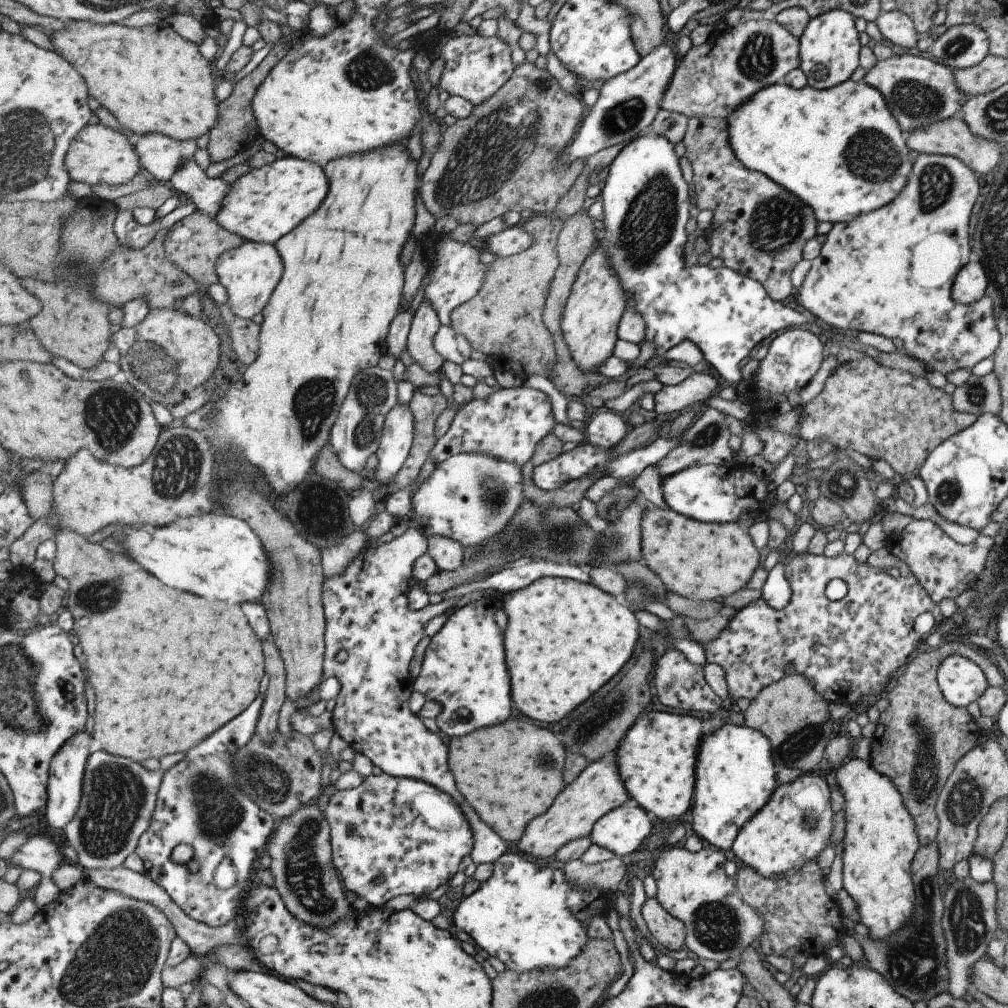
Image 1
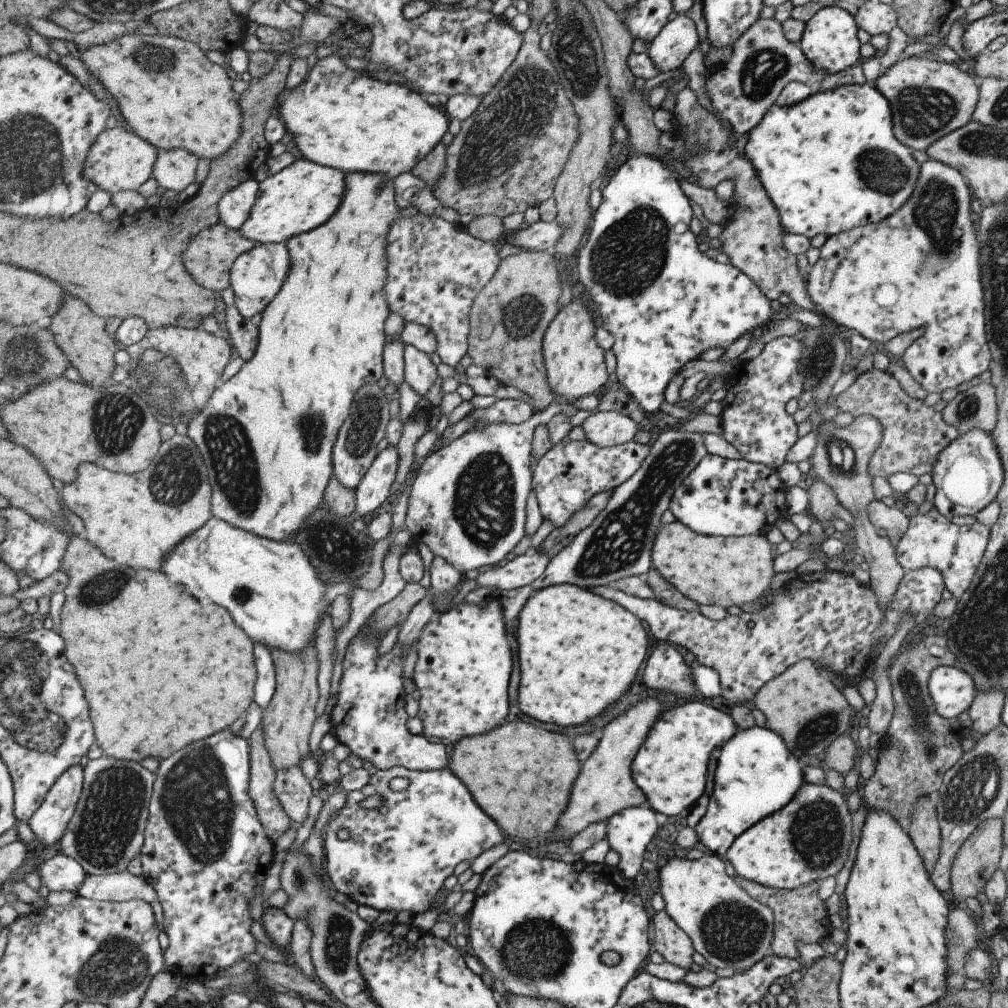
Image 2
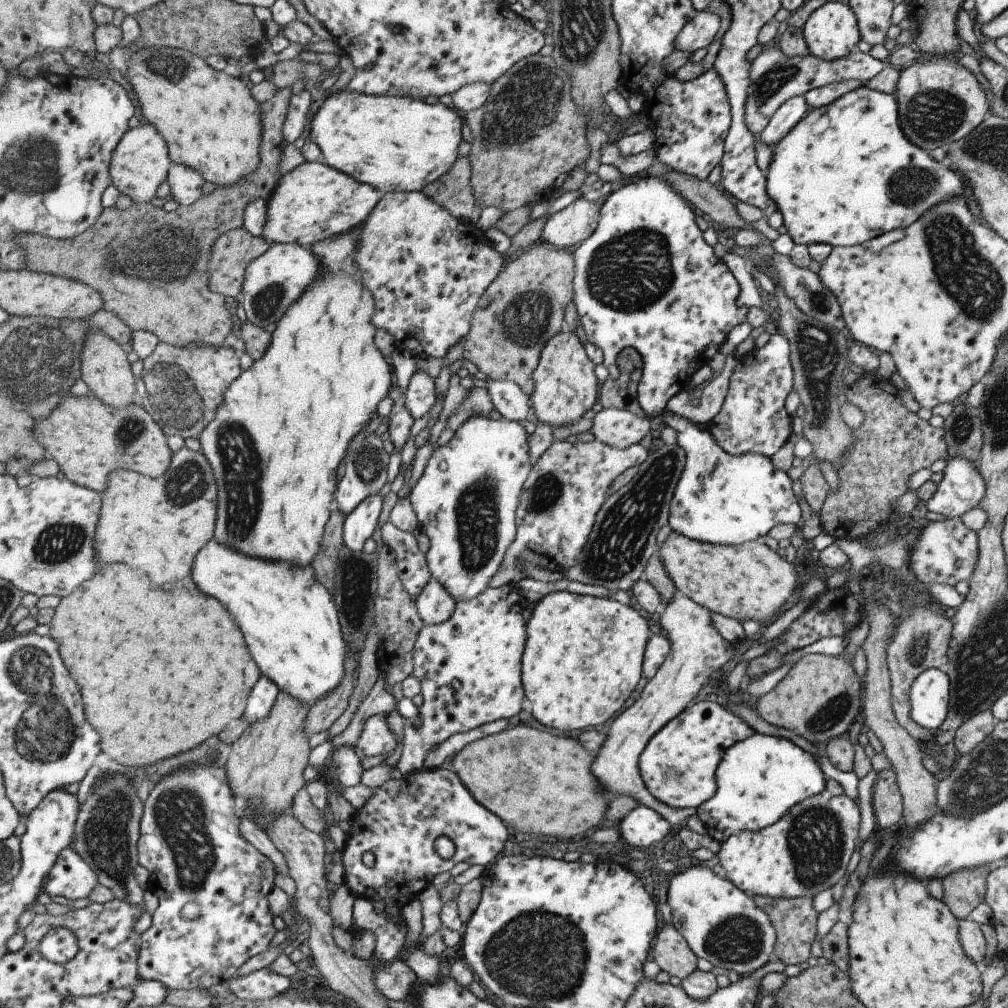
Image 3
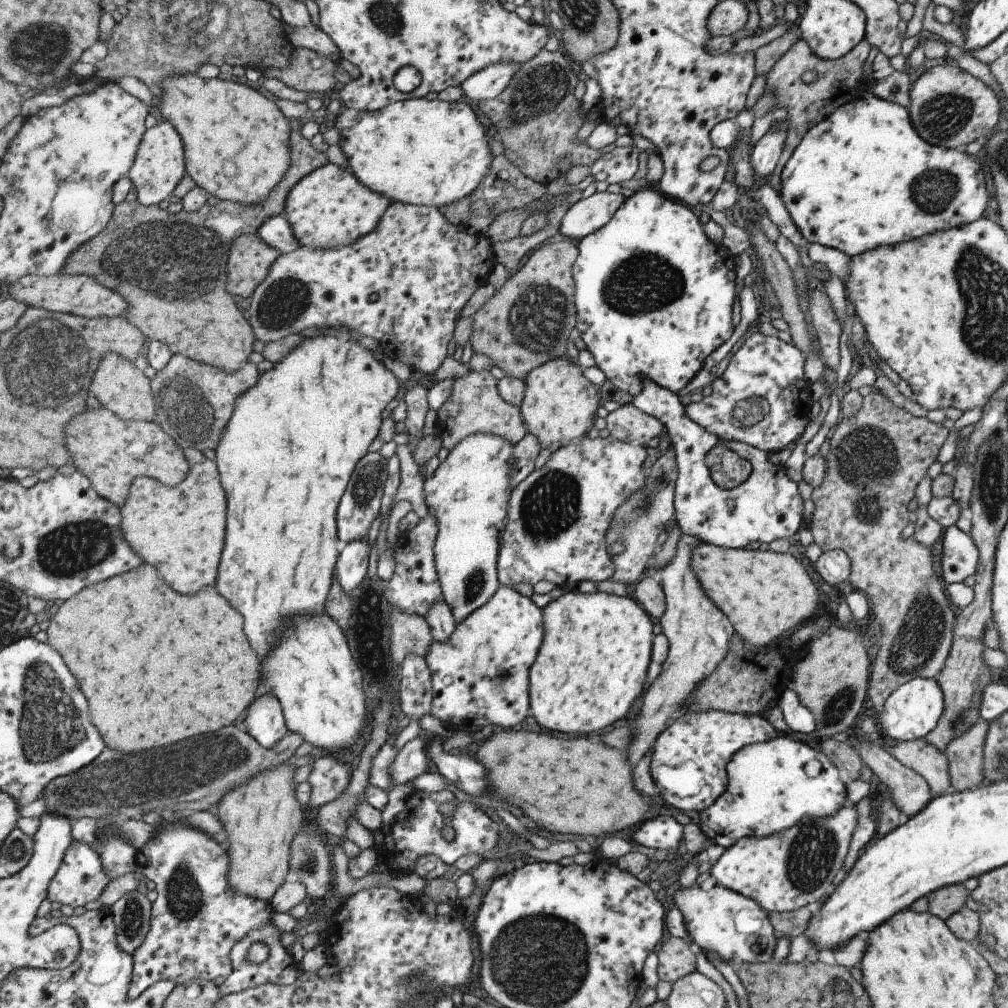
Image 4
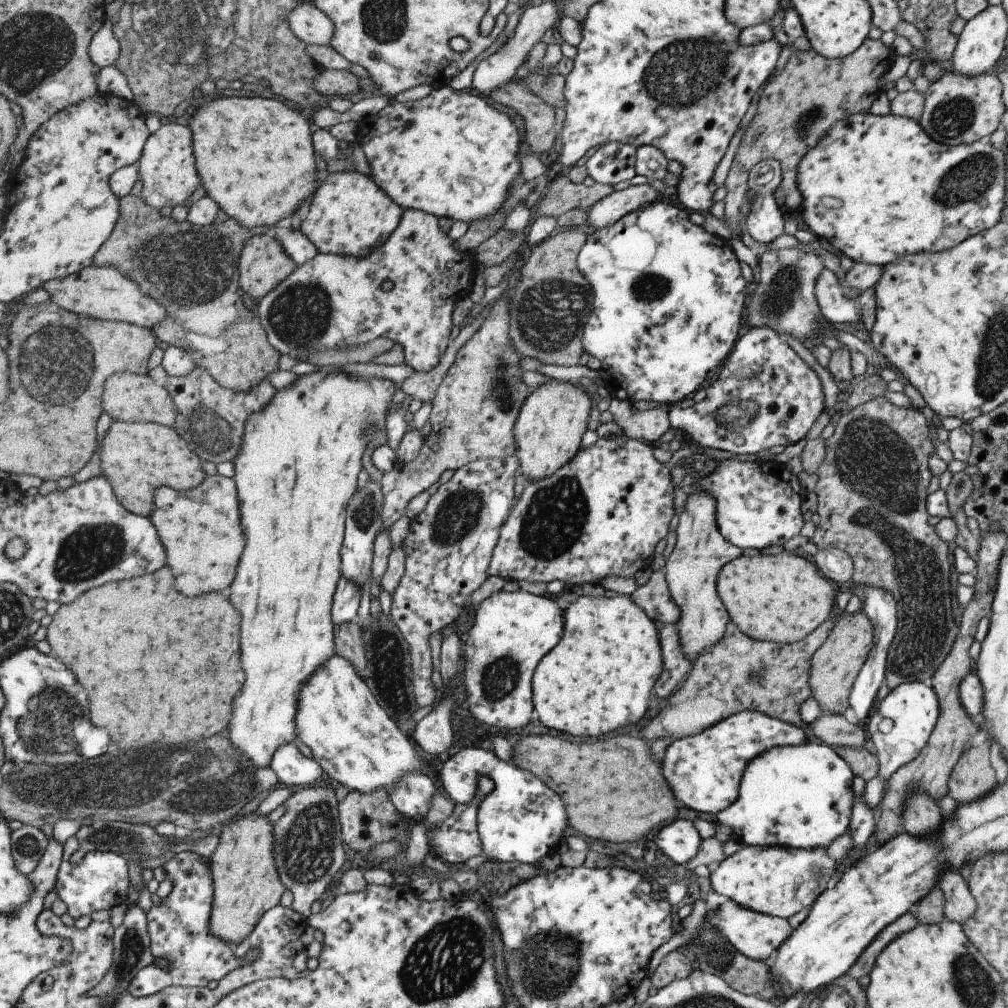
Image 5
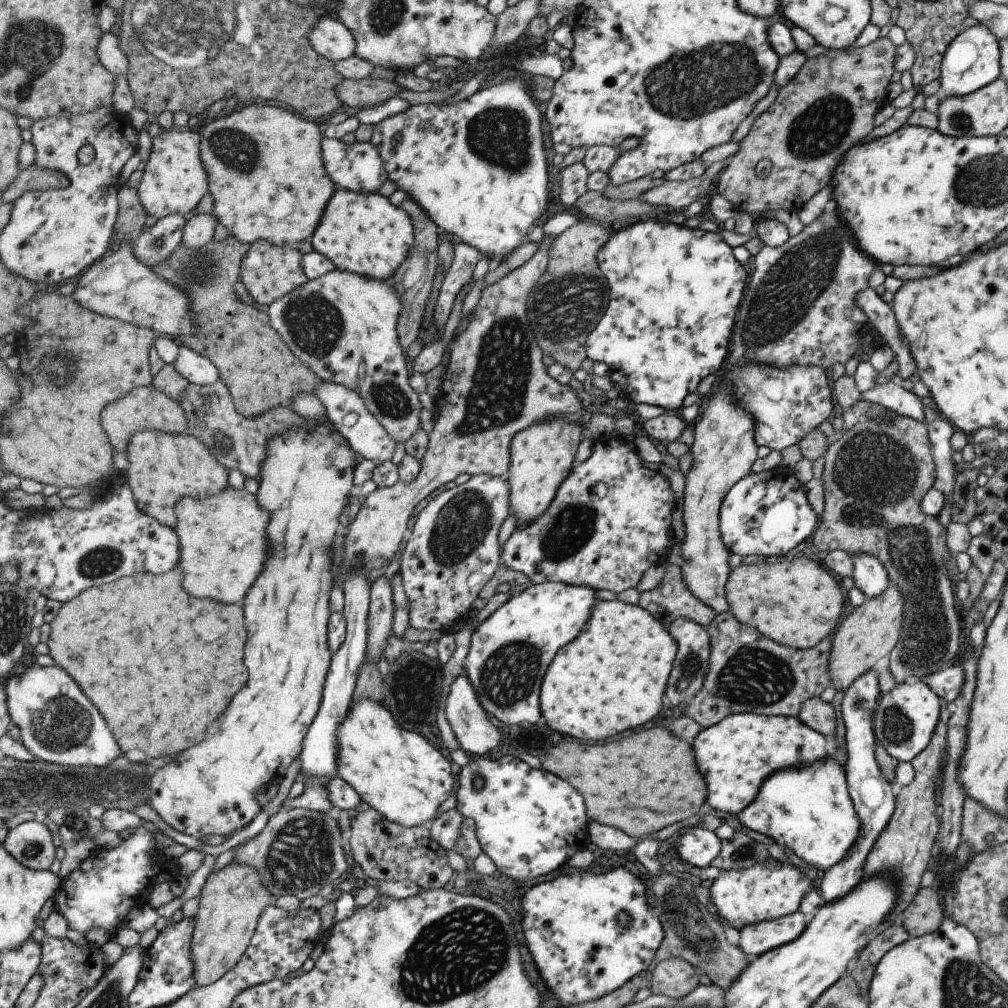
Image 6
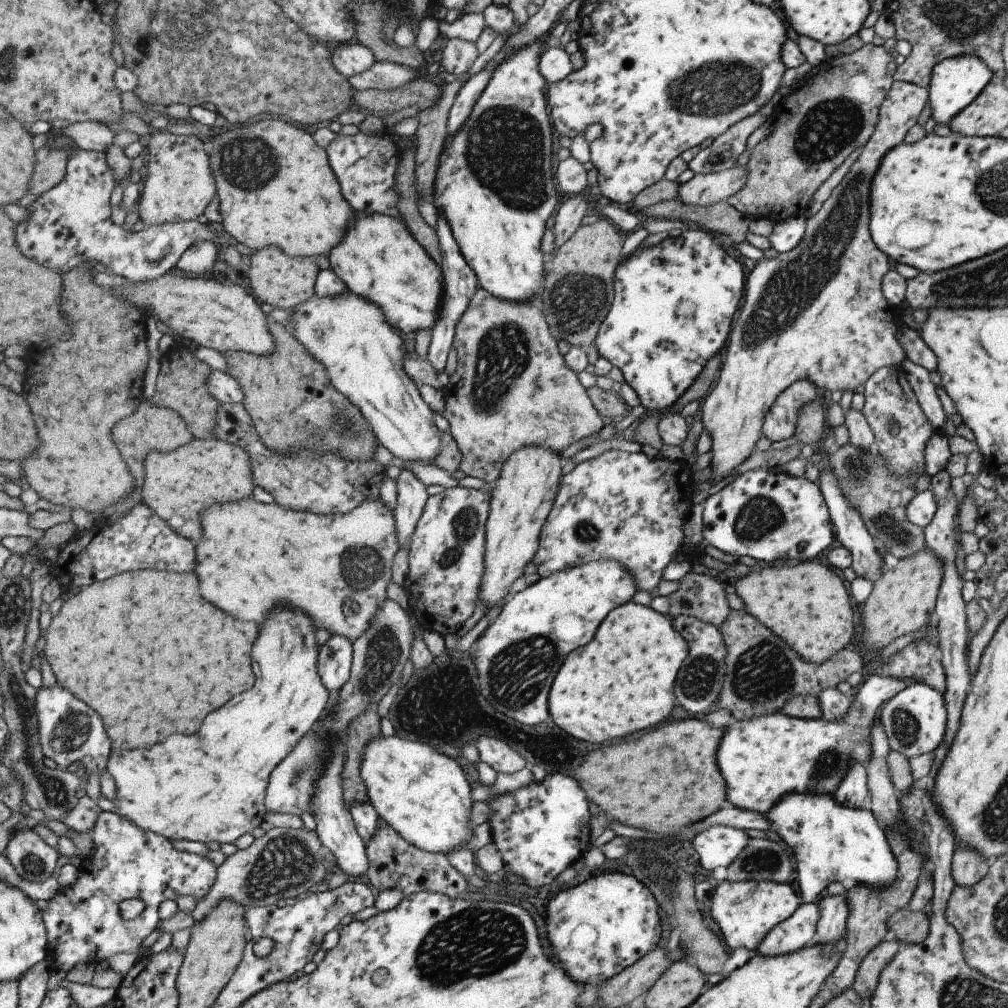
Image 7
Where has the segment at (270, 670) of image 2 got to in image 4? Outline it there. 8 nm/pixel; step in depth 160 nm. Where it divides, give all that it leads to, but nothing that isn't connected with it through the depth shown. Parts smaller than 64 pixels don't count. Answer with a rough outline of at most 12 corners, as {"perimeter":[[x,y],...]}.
{"perimeter":[[259,694],[239,720],[265,748],[289,732],[282,704]]}

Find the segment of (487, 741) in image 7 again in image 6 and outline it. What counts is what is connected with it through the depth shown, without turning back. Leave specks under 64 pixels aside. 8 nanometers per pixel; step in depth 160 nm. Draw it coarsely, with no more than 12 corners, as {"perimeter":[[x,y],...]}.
{"perimeter":[[468,675],[451,684],[445,710],[473,757],[497,748],[499,724]]}

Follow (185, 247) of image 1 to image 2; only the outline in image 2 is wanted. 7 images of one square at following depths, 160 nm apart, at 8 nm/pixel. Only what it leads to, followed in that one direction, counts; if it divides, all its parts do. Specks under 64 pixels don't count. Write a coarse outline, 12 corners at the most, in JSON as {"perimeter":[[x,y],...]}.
{"perimeter":[[225,223],[189,241],[184,263],[205,288],[232,286],[232,266],[257,243]]}

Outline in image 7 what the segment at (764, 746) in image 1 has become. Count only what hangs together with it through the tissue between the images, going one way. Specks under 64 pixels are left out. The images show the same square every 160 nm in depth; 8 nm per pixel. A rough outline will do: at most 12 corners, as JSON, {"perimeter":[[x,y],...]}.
{"perimeter":[[787,793],[761,814],[805,904],[831,880],[885,886],[889,844],[866,806]]}

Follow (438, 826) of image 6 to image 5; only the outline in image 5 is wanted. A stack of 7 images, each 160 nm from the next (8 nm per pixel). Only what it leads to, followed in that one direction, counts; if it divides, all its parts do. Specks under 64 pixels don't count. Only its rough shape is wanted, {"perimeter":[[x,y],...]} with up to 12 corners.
{"perimeter":[[409,773],[390,792],[401,813],[421,815],[440,781]]}

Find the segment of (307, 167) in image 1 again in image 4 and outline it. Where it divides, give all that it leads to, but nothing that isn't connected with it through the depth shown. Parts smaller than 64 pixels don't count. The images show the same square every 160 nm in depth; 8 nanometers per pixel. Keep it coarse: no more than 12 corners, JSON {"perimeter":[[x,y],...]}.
{"perimeter":[[347,167],[297,182],[283,215],[302,246],[352,245],[392,201]]}

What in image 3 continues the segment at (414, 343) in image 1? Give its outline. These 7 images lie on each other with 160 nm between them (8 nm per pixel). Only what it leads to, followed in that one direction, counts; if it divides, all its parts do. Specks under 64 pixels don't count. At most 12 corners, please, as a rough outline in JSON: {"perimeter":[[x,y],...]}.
{"perimeter":[[429,370],[414,371],[406,405],[415,418],[437,402]]}

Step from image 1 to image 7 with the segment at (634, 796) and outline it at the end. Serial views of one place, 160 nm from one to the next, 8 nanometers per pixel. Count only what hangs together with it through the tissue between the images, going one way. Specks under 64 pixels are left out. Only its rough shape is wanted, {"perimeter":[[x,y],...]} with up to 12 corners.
{"perimeter":[[870,675],[837,722],[732,720],[725,800],[764,813],[834,793],[869,760],[880,706],[914,678]]}

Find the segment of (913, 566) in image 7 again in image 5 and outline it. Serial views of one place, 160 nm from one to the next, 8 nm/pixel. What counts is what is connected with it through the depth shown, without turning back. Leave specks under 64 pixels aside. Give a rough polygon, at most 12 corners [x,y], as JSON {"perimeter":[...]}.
{"perimeter":[[863,612],[833,625],[809,663],[821,713],[849,716],[871,645]]}

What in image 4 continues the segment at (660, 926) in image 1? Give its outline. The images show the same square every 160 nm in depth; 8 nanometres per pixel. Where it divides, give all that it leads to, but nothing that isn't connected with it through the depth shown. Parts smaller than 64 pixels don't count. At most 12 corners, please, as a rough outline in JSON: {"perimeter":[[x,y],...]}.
{"perimeter":[[670,936],[656,953],[659,980],[695,971],[685,939]]}

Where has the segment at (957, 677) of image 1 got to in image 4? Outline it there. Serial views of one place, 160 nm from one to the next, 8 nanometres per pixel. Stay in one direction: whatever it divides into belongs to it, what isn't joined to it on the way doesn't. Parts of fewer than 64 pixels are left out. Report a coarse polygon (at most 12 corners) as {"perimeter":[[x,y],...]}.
{"perimeter":[[934,677],[898,686],[875,719],[882,738],[912,741],[936,727]]}

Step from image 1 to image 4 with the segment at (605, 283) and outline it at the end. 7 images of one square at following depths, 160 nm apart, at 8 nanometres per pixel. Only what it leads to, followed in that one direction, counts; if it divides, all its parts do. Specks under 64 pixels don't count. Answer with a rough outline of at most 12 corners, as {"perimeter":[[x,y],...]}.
{"perimeter":[[557,357],[524,378],[520,414],[540,449],[593,427],[597,387]]}

